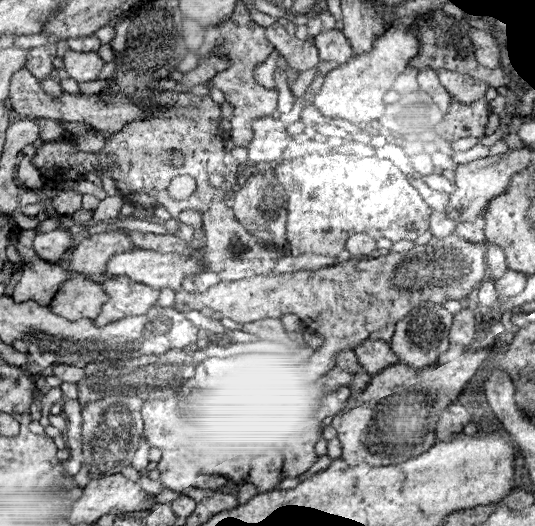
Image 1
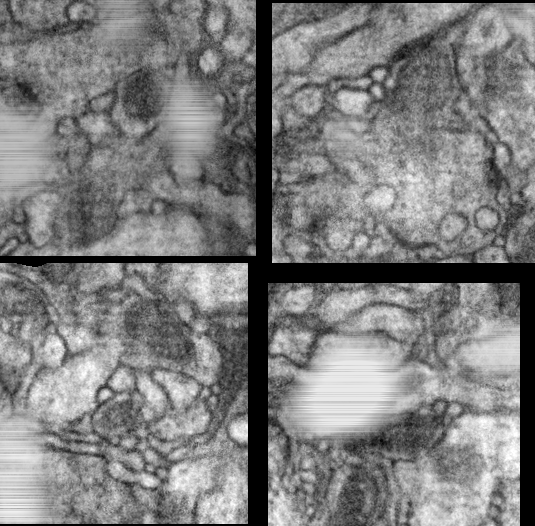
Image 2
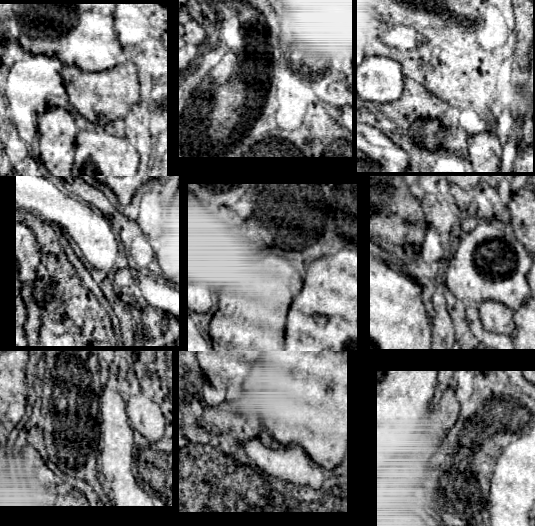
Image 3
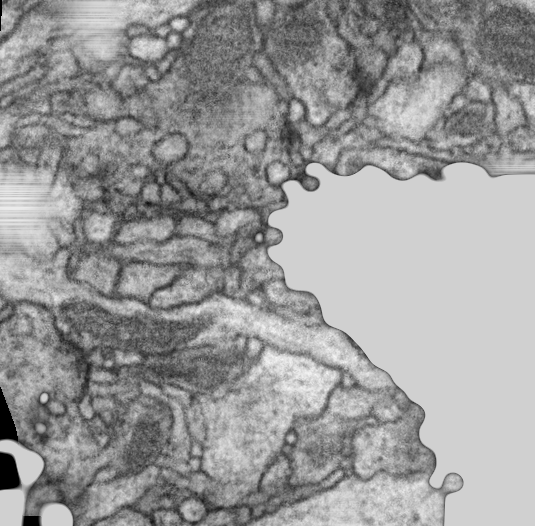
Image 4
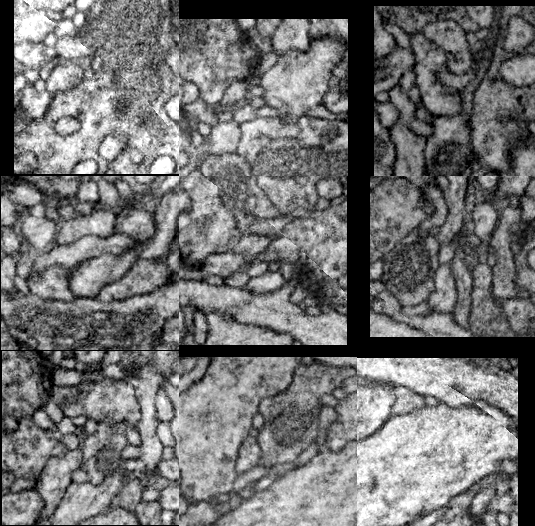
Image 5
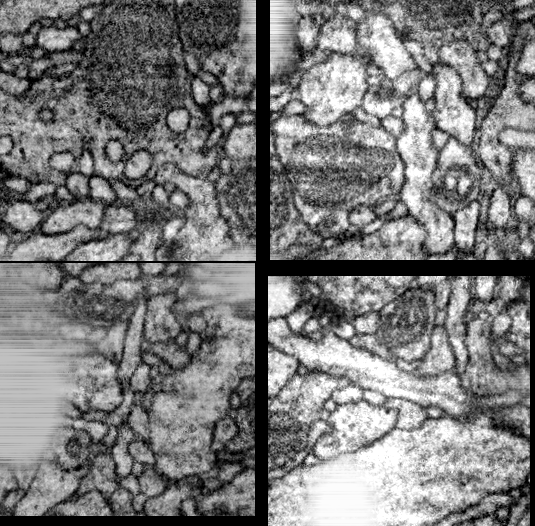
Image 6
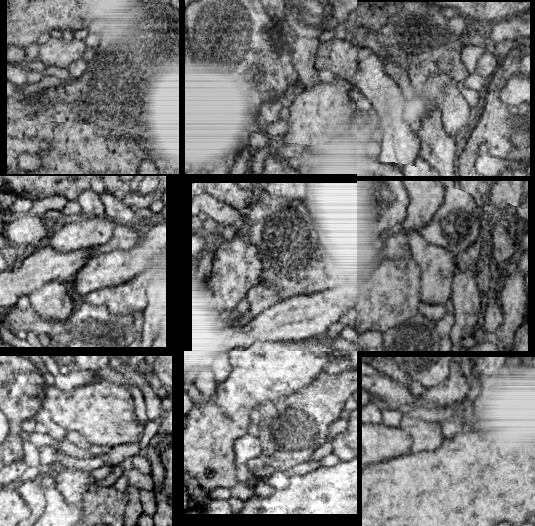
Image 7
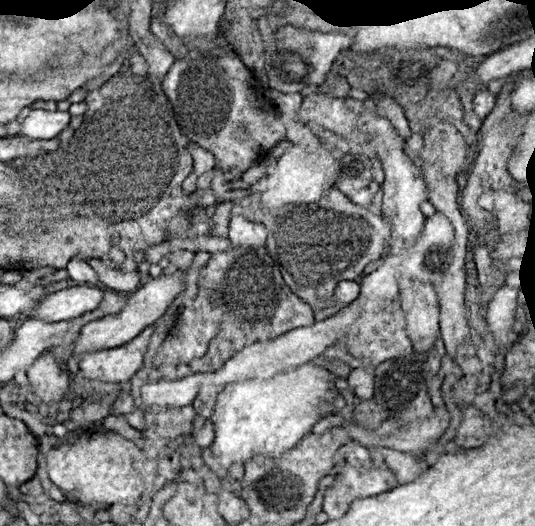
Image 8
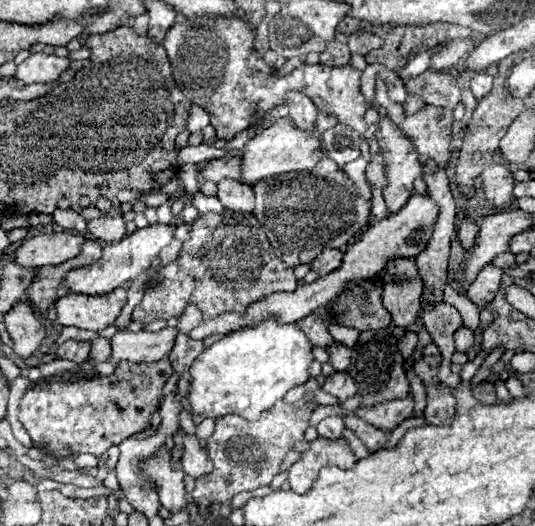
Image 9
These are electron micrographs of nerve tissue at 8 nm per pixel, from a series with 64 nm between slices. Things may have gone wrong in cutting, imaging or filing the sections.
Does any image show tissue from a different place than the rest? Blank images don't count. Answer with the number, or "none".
3

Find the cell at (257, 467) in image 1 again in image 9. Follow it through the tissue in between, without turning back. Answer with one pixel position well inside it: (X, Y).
(195, 463)

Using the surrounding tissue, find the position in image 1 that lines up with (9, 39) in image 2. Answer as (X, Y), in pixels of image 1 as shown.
(289, 273)

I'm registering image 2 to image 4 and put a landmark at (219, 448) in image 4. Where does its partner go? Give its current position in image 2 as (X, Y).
(425, 514)

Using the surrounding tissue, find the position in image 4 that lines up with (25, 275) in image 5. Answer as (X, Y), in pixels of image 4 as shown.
(77, 269)

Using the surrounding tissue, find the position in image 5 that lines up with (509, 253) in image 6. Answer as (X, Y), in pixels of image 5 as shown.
(498, 212)

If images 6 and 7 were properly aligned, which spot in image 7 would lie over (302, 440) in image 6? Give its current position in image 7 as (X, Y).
(318, 439)

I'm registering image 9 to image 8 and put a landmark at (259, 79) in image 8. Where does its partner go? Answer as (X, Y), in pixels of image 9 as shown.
(261, 40)

